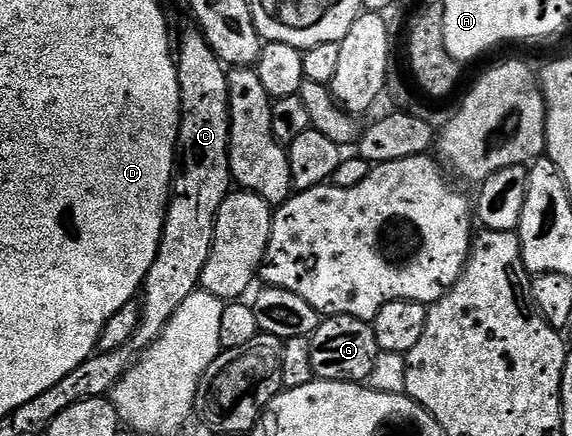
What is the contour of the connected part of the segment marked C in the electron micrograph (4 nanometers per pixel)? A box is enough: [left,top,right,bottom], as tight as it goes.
[128,25,232,353]

